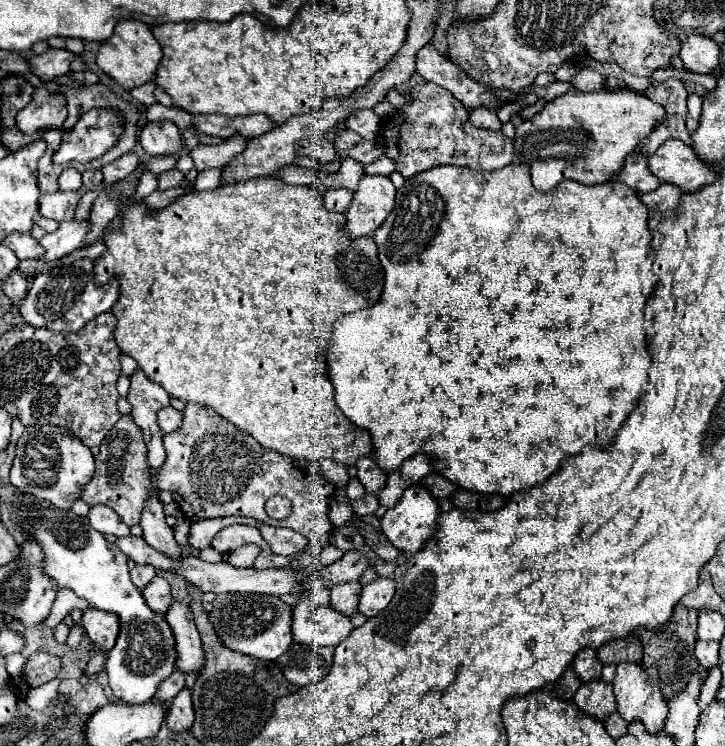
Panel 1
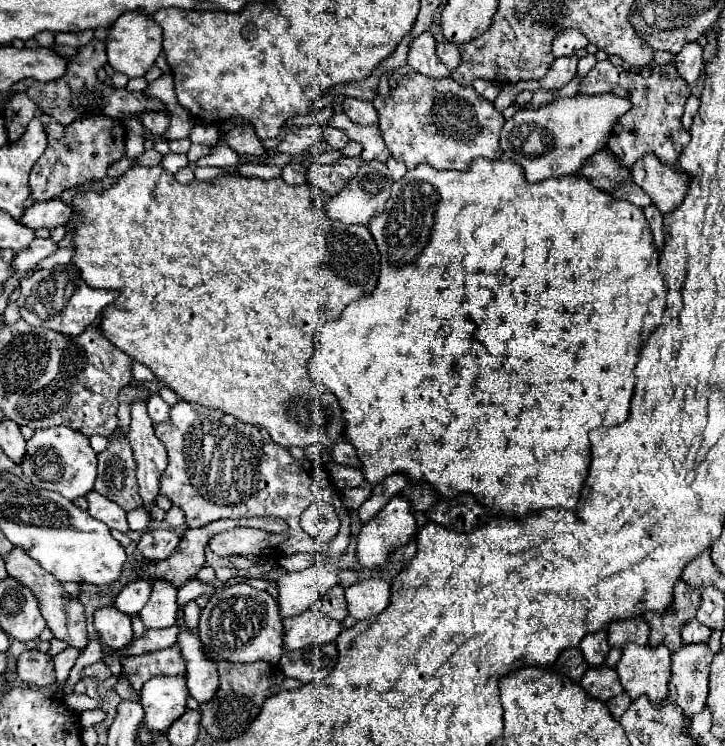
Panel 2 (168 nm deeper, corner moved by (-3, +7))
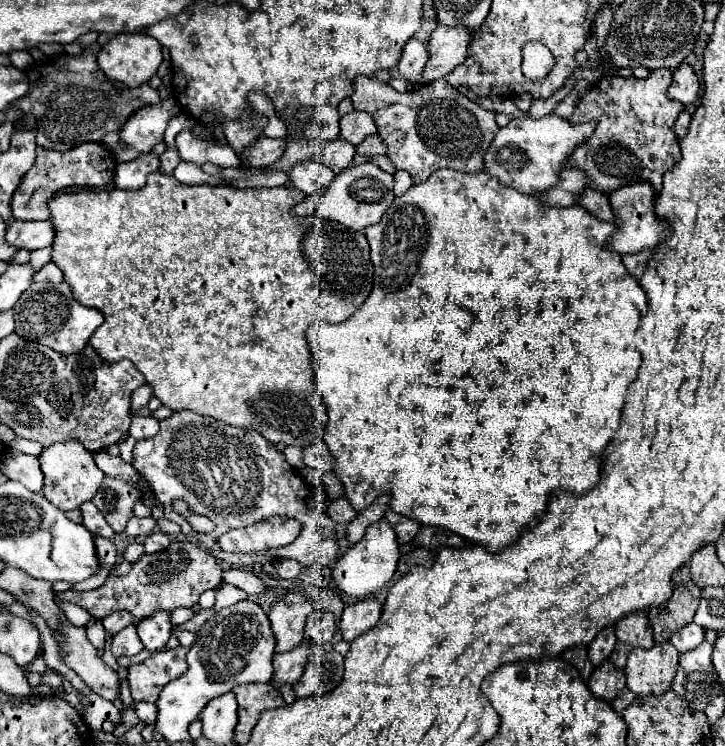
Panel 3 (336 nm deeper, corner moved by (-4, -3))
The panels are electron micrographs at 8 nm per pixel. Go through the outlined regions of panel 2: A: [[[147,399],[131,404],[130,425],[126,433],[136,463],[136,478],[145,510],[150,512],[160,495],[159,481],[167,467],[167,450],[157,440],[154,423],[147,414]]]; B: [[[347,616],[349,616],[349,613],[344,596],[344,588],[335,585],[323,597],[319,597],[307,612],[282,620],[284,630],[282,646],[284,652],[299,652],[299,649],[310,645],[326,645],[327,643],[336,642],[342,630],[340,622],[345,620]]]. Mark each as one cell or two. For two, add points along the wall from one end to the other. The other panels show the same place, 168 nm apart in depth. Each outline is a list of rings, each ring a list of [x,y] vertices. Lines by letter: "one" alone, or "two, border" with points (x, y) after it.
A: one
B: two, border (310, 608), (325, 615), (339, 622)

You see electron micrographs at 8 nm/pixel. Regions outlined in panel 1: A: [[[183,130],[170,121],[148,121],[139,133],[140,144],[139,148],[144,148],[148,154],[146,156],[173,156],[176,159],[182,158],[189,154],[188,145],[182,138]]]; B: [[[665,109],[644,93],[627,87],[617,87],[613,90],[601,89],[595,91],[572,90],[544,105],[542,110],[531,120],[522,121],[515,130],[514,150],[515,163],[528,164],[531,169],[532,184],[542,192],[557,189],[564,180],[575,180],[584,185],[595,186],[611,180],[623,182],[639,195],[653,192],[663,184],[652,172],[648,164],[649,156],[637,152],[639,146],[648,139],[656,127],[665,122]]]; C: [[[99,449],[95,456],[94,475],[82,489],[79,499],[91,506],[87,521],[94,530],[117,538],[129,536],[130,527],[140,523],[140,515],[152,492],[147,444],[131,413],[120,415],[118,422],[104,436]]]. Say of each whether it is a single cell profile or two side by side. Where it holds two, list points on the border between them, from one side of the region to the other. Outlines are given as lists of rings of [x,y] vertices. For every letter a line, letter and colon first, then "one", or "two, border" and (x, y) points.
A: one
B: two, border (636, 152), (626, 159), (615, 179)
C: two, border (91, 507), (97, 503), (108, 505), (129, 527)

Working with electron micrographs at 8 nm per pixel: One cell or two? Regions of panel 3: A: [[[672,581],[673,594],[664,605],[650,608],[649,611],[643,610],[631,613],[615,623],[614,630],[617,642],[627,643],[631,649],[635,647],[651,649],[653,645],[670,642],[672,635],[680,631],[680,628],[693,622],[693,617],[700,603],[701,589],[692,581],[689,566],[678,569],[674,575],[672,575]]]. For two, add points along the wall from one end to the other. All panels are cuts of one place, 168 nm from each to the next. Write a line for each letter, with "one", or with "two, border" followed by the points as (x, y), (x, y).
A: two, border (648, 611), (647, 616), (652, 629), (652, 640), (655, 644)

